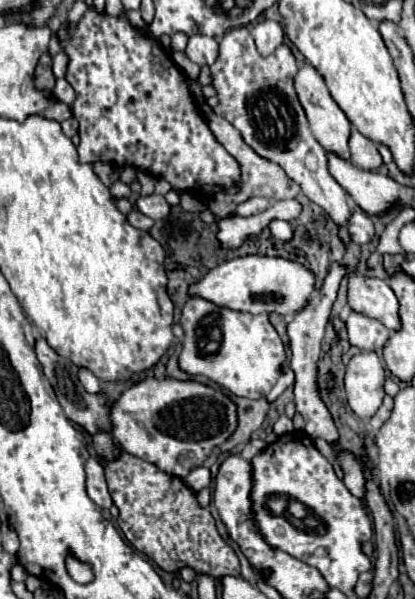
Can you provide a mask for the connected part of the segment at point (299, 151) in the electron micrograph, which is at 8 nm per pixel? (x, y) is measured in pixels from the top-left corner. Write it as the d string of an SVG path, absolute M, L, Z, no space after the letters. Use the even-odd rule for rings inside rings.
M236 27L224 35L220 55L210 69L212 85L220 99L214 113L230 121L260 157L278 163L286 175L302 187L302 193L328 213L328 217L338 225L338 237L348 245L350 237L346 223L350 219L350 207L346 191L330 175L326 151L310 133L308 119L294 91L294 73L298 67L290 47L282 43L272 55L262 57L250 31L246 27Z

